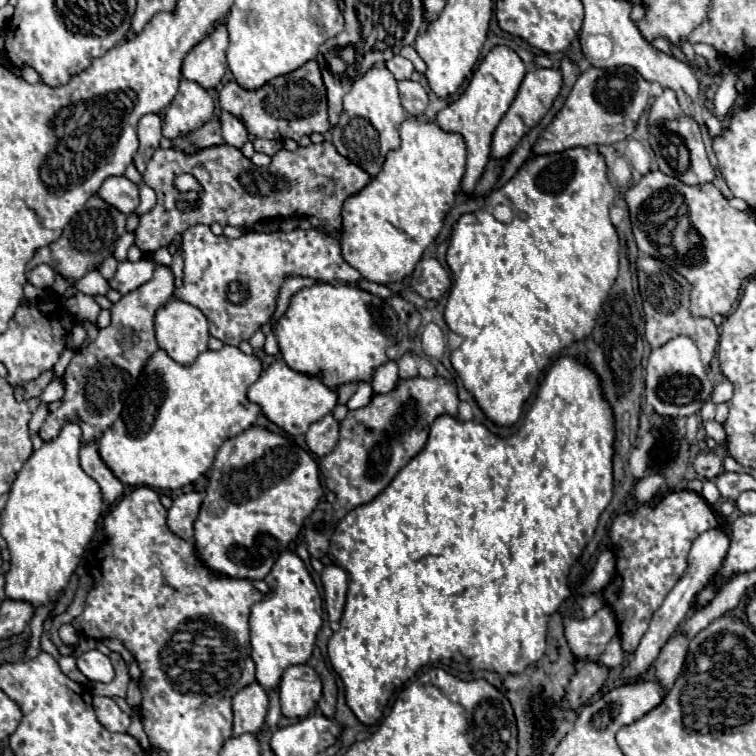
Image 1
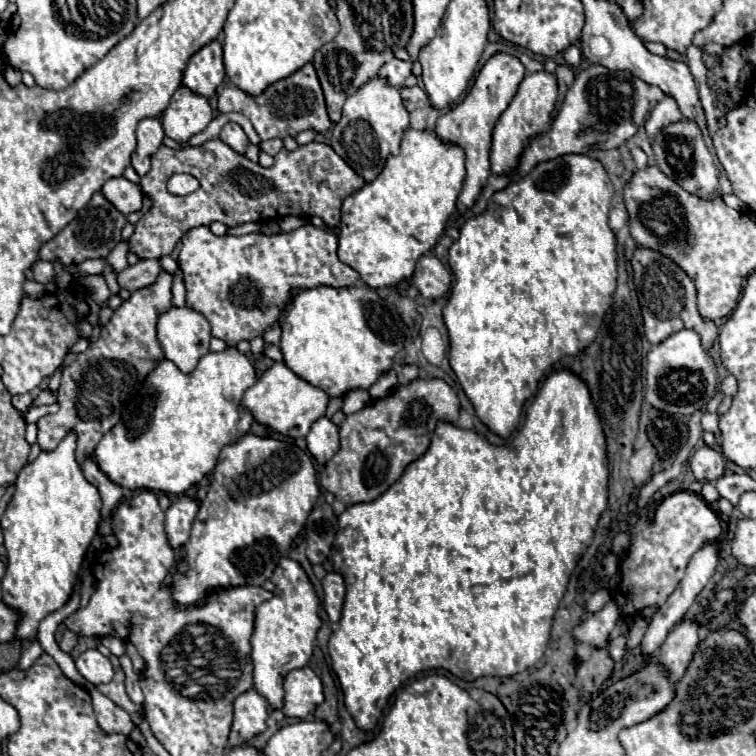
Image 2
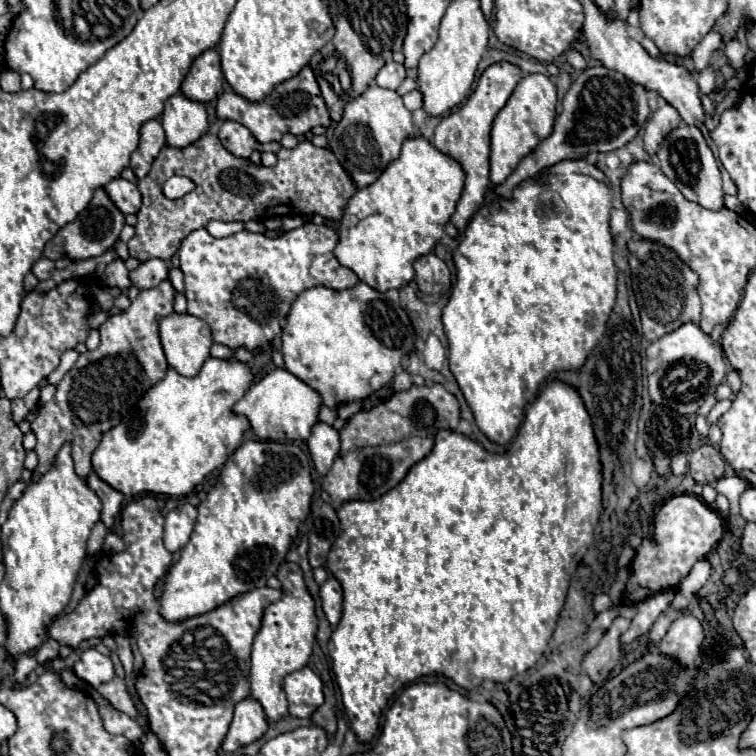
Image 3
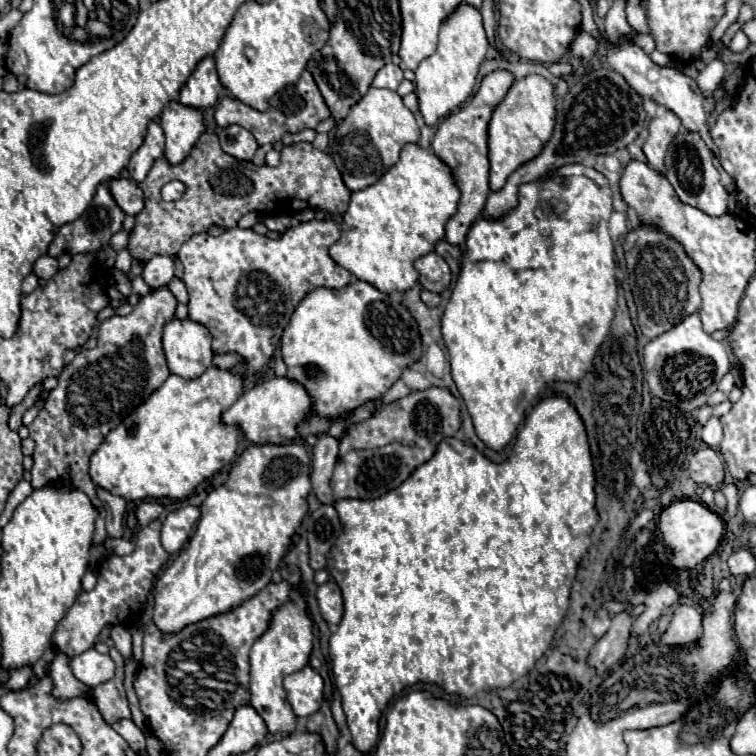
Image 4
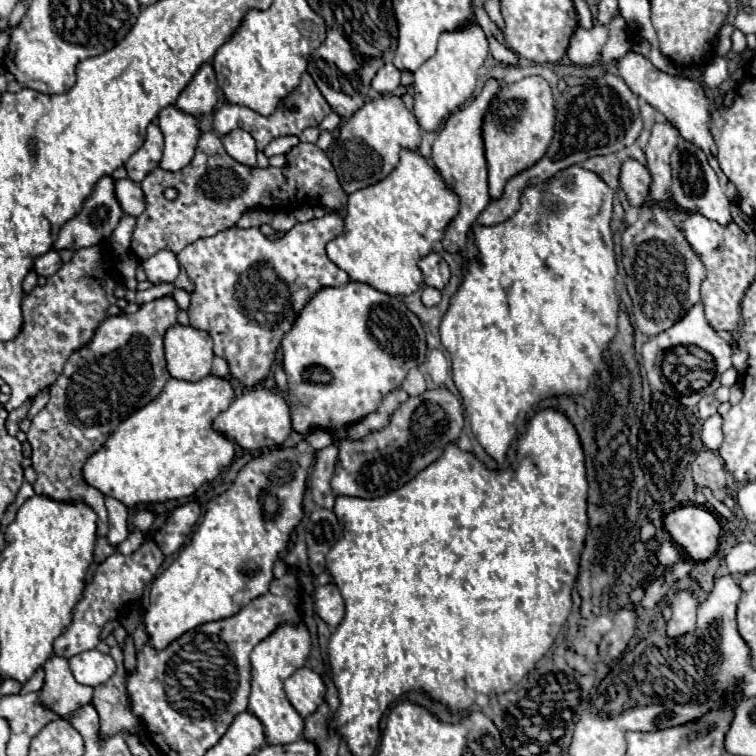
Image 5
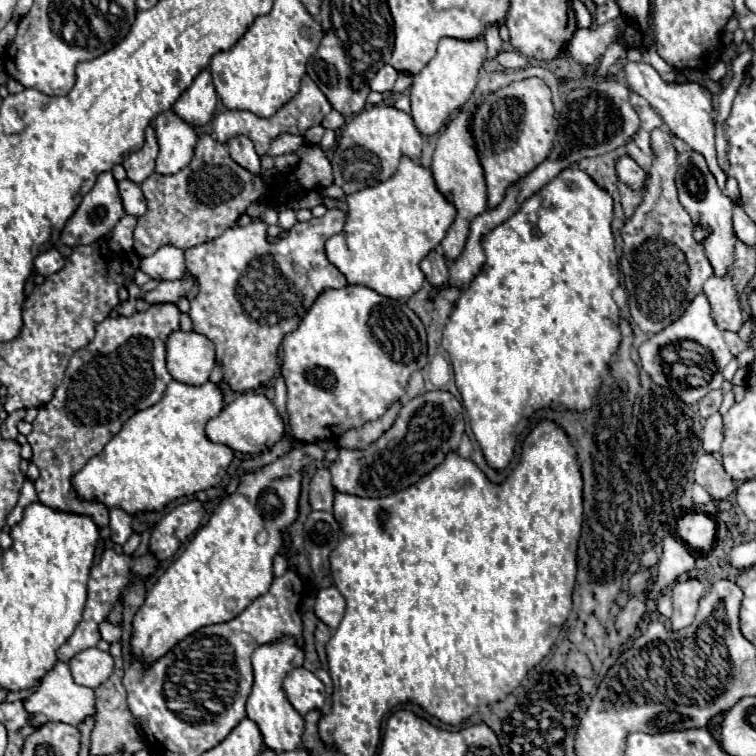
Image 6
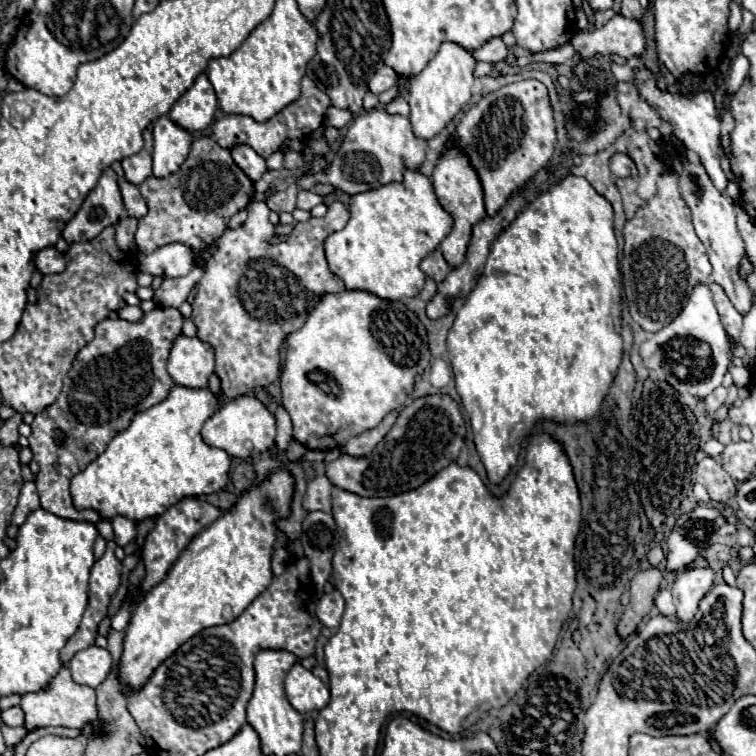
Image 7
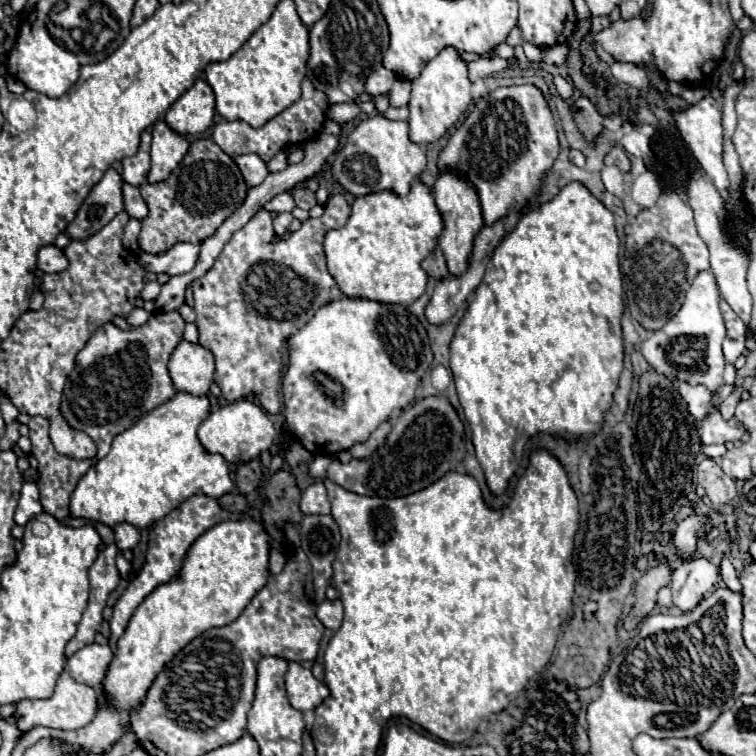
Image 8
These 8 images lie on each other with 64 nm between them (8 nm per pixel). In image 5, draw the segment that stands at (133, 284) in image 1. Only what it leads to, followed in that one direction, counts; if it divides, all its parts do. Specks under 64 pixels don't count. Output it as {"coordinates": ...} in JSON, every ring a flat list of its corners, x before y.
{"coordinates":[[160,250,152,258,144,260,142,268,144,268,144,272,152,284,174,282,176,276,180,274,178,256,174,252,168,252,168,250]]}

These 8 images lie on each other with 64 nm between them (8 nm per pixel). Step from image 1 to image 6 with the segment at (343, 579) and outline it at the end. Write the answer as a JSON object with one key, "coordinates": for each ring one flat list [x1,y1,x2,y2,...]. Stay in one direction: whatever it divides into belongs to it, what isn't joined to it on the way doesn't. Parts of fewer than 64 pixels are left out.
{"coordinates":[[320,588,318,596,316,596,316,606,314,606,314,612,316,616,332,630,338,628,342,616,344,616,344,608,346,608,346,602,344,602,344,596,334,588]]}

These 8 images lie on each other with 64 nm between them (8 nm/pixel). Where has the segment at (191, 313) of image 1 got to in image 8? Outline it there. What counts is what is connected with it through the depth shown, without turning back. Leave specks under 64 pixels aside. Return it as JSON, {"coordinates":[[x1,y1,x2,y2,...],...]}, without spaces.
{"coordinates":[[182,340,168,362,170,378,180,392,192,396,208,396,214,382,214,356,200,344]]}

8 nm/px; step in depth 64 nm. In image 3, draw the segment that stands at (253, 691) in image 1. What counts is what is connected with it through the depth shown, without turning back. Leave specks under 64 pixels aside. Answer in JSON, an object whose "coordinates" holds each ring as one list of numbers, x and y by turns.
{"coordinates":[[246,698,242,702,236,704,234,710,234,720,228,728,228,734,220,746,220,754,226,752,236,752,238,748,244,748,248,744,252,744,254,740,262,738,268,730,268,722,264,716,264,710,260,708,260,704,252,698]]}

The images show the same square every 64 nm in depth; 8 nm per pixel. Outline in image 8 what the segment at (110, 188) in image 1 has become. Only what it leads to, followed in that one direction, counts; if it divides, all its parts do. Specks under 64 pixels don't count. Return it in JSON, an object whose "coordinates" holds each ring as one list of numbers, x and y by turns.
{"coordinates":[[124,184,124,186,122,186,122,192,124,192,124,210,126,210,132,218,142,220,144,216,148,216,148,208,146,208,146,204,144,204,144,198,142,198,138,186]]}

